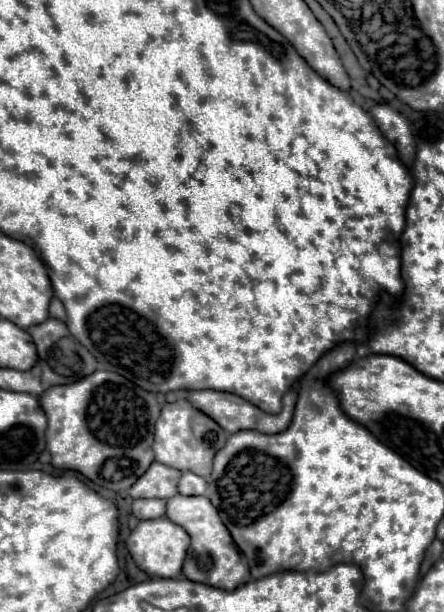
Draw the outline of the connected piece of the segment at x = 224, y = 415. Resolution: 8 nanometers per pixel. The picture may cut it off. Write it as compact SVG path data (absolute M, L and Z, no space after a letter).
M298 382L284 394L284 406L278 414L266 414L260 408L256 408L254 404L246 402L244 398L230 394L230 392L216 392L216 390L194 390L188 392L188 400L202 410L204 414L208 414L210 418L214 418L224 430L228 432L238 432L238 430L258 430L262 434L278 434L282 430L286 430L286 426L290 426L292 422L292 414L294 414L294 406L298 400Z

